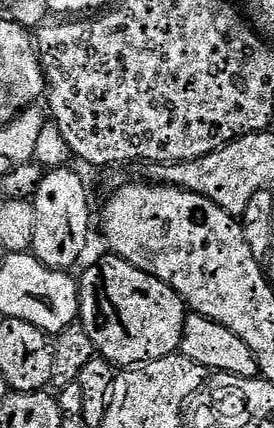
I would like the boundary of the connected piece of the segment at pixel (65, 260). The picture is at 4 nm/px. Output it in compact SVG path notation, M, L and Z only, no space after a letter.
M68 167L49 170L42 185L38 185L34 202L36 220L31 254L42 261L42 265L55 271L72 269L88 243L88 222L92 219L92 211L88 208L88 187L83 177Z

